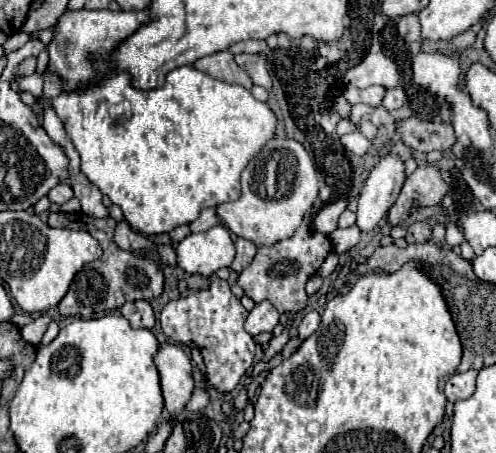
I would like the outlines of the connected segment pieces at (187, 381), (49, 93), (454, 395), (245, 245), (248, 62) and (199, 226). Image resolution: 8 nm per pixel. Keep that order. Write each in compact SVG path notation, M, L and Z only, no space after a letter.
M165 342L159 346L153 360L159 370L165 408L171 412L171 416L177 416L183 412L193 392L191 358L179 346Z
M45 70L43 74L45 78L45 88L43 88L43 96L45 98L57 98L61 94L61 80L53 74L49 74L49 70Z
M467 370L463 374L455 374L447 380L447 386L445 386L445 396L449 402L457 402L457 400L463 400L463 398L469 398L475 388L477 388L477 372L475 370Z
M237 238L235 246L237 246L237 256L235 256L231 268L233 268L235 272L241 272L241 270L245 270L245 268L251 264L251 260L255 258L257 246L255 246L253 242L245 240L245 238Z
M237 54L235 62L251 76L253 84L271 90L271 76L269 76L269 72L265 68L265 60L261 56L257 56L257 54Z
M205 208L205 210L199 214L199 218L189 224L189 228L191 228L191 232L203 232L203 230L215 226L217 222L219 222L219 220L217 220L217 216L215 216L215 208Z

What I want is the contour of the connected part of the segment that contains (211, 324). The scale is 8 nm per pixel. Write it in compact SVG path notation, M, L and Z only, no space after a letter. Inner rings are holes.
M213 276L213 286L209 290L199 290L197 294L171 300L163 308L159 322L161 330L167 338L177 344L195 346L205 362L205 384L217 392L231 392L241 376L253 364L255 338L243 330L243 322L247 318L247 310L241 306L239 298L235 298L225 280Z

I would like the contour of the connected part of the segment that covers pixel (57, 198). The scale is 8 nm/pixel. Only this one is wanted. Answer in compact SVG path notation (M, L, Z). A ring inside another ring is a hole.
M57 184L57 186L47 194L47 198L49 198L51 202L55 202L55 204L65 204L71 196L73 196L73 190L71 190L69 184Z

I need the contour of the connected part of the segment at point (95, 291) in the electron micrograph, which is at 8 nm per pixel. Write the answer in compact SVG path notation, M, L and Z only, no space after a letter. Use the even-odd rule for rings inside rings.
M73 212L73 214L49 214L49 226L51 228L69 228L69 230L85 230L93 238L99 240L103 248L103 256L99 260L84 265L83 270L73 278L67 294L63 300L57 304L59 314L63 318L99 318L105 316L113 310L119 310L125 302L135 302L135 300L153 300L159 298L163 292L163 272L159 270L157 262L151 260L149 256L125 252L115 246L113 242L113 230L115 230L115 220L113 218L91 218L83 212Z

